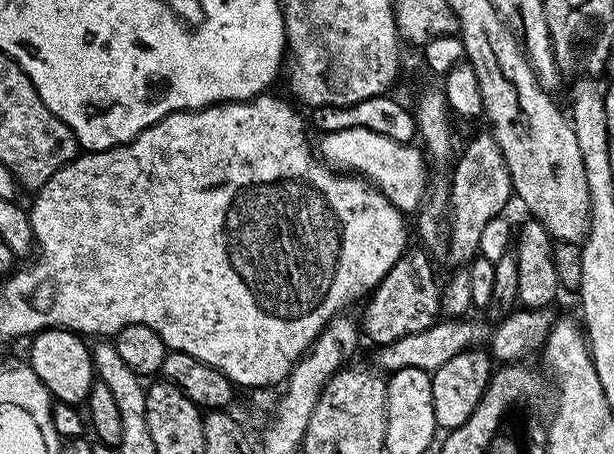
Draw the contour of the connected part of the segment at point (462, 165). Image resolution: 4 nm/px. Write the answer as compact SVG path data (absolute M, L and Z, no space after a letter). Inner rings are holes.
M486 130L466 144L462 157L455 159L454 177L448 183L450 207L448 209L448 257L451 265L469 265L479 255L480 238L488 222L506 212L506 203L512 200L510 175L504 154L496 138Z

